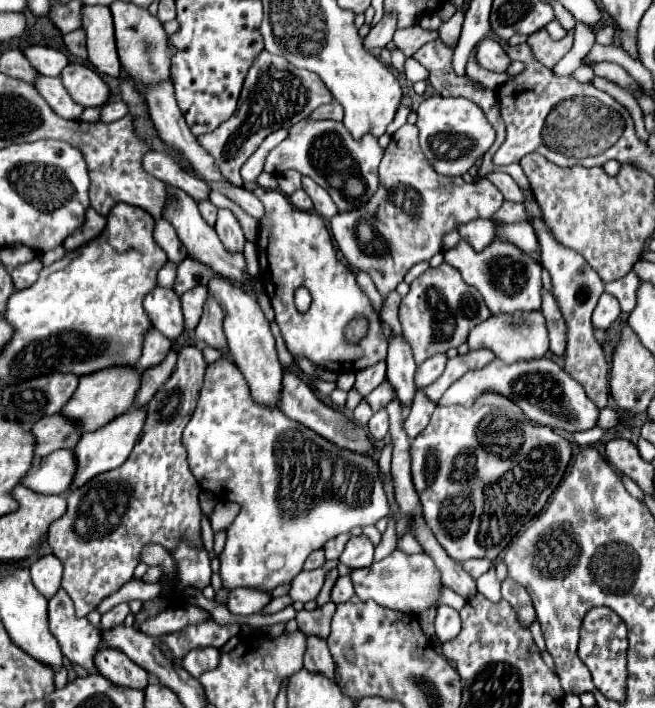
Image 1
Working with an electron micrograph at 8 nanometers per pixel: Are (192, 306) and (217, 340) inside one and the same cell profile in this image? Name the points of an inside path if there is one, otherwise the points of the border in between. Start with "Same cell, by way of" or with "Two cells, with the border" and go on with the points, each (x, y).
Two cells, with the border (193, 334), (195, 328), (197, 327), (197, 324), (199, 323), (199, 320), (201, 319), (203, 306), (205, 300), (207, 299), (208, 293)

